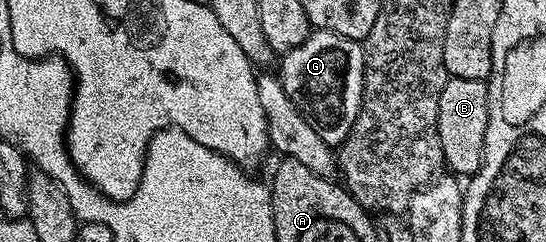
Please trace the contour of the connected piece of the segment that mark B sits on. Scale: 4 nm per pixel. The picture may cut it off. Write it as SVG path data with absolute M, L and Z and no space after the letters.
M450 77L443 85L443 93L439 93L437 128L439 129L439 141L443 145L444 166L454 176L468 177L474 175L481 168L488 120L488 82L484 79L454 79Z

